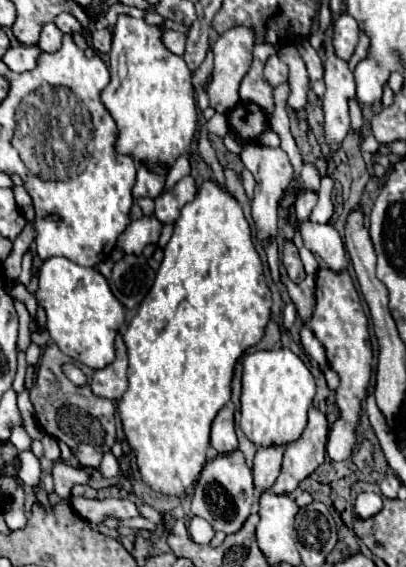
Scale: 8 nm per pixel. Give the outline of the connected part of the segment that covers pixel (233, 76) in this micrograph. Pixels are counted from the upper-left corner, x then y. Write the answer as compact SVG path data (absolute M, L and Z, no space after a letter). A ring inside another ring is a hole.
M235 26L229 28L227 32L223 32L215 44L213 44L213 52L215 52L215 68L213 68L213 82L207 86L207 96L211 106L225 114L231 108L237 106L239 102L239 84L243 80L243 76L247 74L247 70L251 68L253 62L253 48L255 48L255 32L253 28L247 26Z

